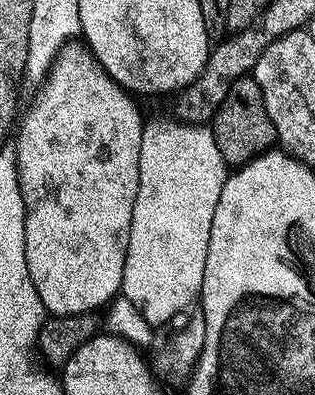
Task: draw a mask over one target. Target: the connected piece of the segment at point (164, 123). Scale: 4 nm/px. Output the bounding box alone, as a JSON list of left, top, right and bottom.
[121,118,229,328]

